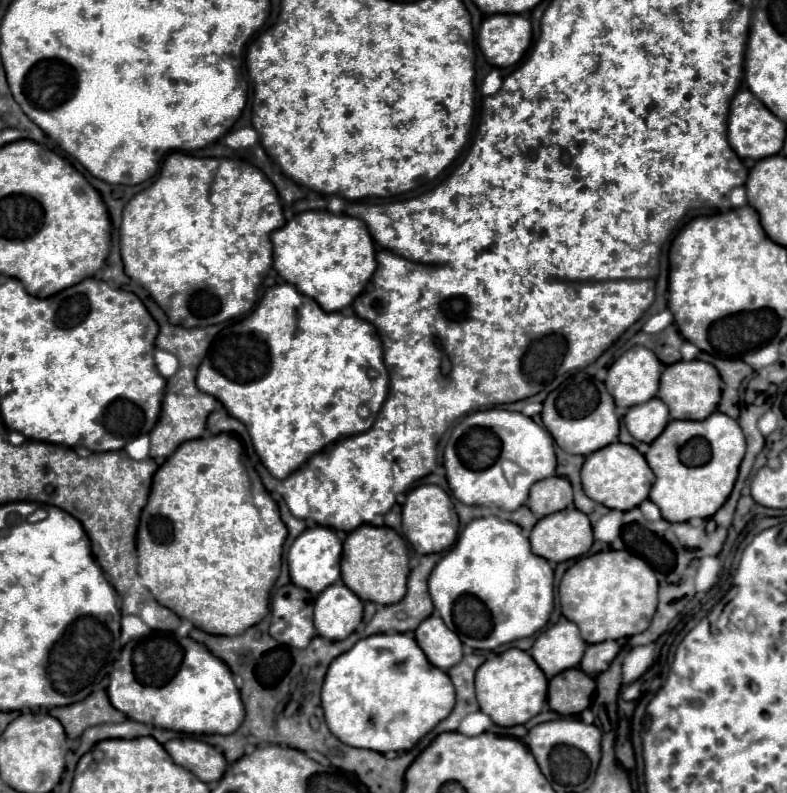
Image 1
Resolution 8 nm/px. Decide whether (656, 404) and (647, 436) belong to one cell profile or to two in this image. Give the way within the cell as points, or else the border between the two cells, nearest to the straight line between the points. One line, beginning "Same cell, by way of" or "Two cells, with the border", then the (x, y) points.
Same cell, by way of (655, 430)

